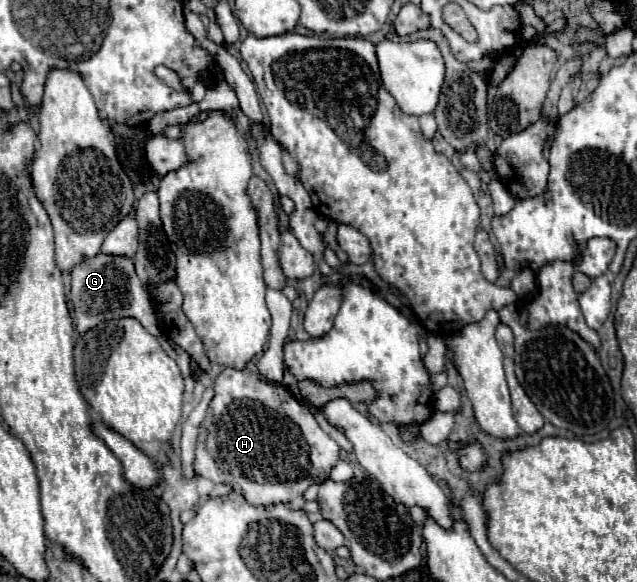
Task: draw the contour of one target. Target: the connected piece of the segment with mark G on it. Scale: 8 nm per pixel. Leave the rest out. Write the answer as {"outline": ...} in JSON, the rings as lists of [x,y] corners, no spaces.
{"outline":[[[98,254],[94,258],[84,258],[78,266],[72,268],[72,288],[70,288],[70,302],[74,310],[74,322],[80,334],[86,334],[88,330],[96,328],[100,322],[114,320],[114,318],[136,318],[142,322],[142,326],[154,334],[160,336],[158,318],[156,318],[156,306],[148,294],[148,290],[142,286],[134,272],[134,262],[126,256],[108,256]]]}

